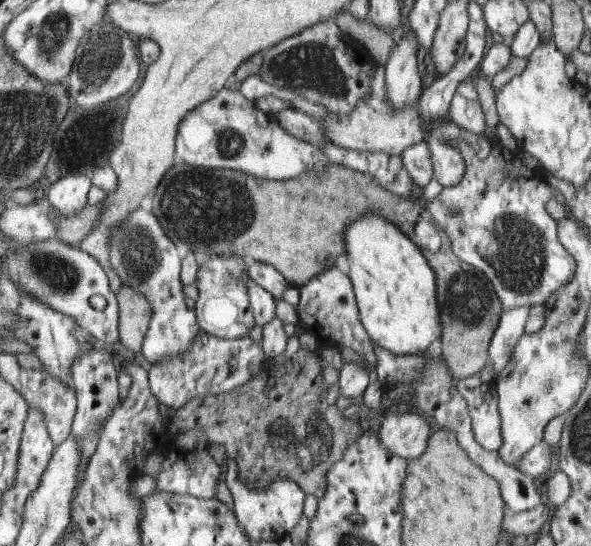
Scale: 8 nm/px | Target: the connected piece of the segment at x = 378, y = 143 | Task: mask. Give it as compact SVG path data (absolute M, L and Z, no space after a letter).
M377 65L370 84L370 94L356 104L353 112L348 115L332 114L328 112L322 104L316 104L311 100L306 100L302 96L296 96L288 89L273 87L268 82L264 82L259 74L254 74L244 78L240 84L240 92L247 99L259 99L264 94L274 94L274 96L290 102L294 108L298 108L312 118L320 119L324 124L326 134L330 137L330 144L348 150L358 150L360 152L384 152L384 154L402 154L406 148L420 143L423 140L424 132L420 125L420 113L418 104L406 105L404 109L396 109L389 105L388 88L386 88L385 67Z

